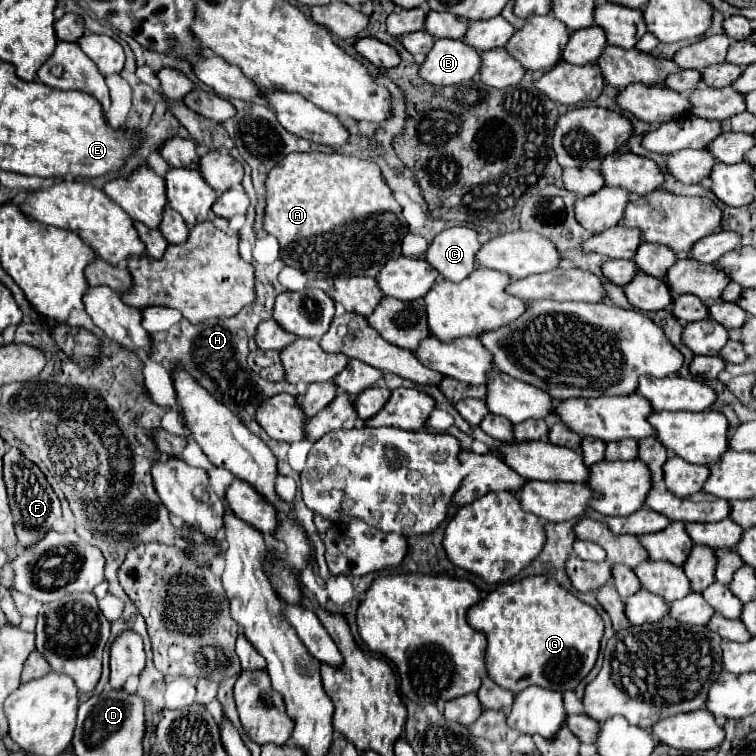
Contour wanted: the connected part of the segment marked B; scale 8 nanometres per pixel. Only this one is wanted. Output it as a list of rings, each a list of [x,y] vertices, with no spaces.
[[[440,38],[434,42],[432,50],[428,52],[426,62],[420,66],[420,76],[436,86],[450,86],[450,84],[460,84],[460,82],[472,80],[480,72],[480,68],[482,68],[482,58],[474,46],[468,46],[462,40]]]

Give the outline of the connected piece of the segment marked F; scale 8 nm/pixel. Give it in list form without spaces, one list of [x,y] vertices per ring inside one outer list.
[[[10,446],[8,452],[4,454],[4,482],[8,490],[8,502],[14,516],[18,542],[22,548],[30,548],[36,542],[40,542],[48,534],[48,530],[52,530],[54,522],[62,516],[60,500],[54,494],[42,470],[32,460],[28,460],[16,446]]]

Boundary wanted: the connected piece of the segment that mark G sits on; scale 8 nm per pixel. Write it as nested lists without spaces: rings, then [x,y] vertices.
[[[528,576],[498,586],[468,610],[468,622],[488,638],[488,676],[516,694],[532,684],[562,692],[574,690],[594,668],[604,634],[602,616],[546,576]]]

